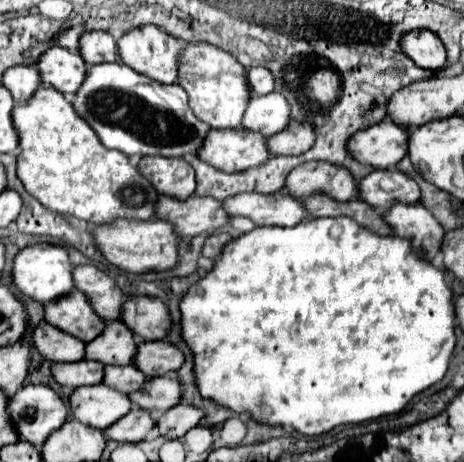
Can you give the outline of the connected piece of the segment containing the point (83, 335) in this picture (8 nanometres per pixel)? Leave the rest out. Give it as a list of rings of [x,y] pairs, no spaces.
[[[79,290],[49,302],[45,306],[45,320],[83,342],[91,342],[105,328],[105,322],[93,312],[89,300]]]

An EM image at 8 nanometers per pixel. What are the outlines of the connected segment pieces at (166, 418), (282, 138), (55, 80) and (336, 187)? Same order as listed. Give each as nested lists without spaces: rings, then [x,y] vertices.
[[[177,404],[173,406],[169,412],[165,412],[159,420],[157,420],[157,430],[161,436],[165,438],[181,438],[185,436],[187,430],[195,428],[201,420],[203,420],[205,412],[201,408],[193,408],[189,404]]]
[[[291,120],[285,132],[279,132],[277,136],[271,136],[267,140],[269,152],[273,152],[273,156],[291,156],[307,152],[315,142],[315,132],[307,122]]]
[[[51,46],[37,60],[41,86],[53,86],[61,94],[75,94],[85,80],[87,64],[75,52],[61,46]]]
[[[307,162],[293,168],[289,180],[285,180],[285,188],[295,198],[311,194],[327,194],[337,202],[357,198],[357,182],[351,174],[345,168],[327,162]]]

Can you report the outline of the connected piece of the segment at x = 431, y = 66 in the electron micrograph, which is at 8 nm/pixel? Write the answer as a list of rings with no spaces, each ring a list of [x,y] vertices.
[[[411,30],[401,36],[401,52],[405,52],[417,66],[425,70],[441,70],[447,54],[443,42],[429,30]]]

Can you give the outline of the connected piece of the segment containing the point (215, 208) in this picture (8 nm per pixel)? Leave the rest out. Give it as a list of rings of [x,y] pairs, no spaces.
[[[159,196],[157,216],[173,224],[173,230],[179,238],[197,236],[201,232],[221,228],[229,222],[229,216],[219,200],[199,196],[189,196],[185,202],[169,196]]]

